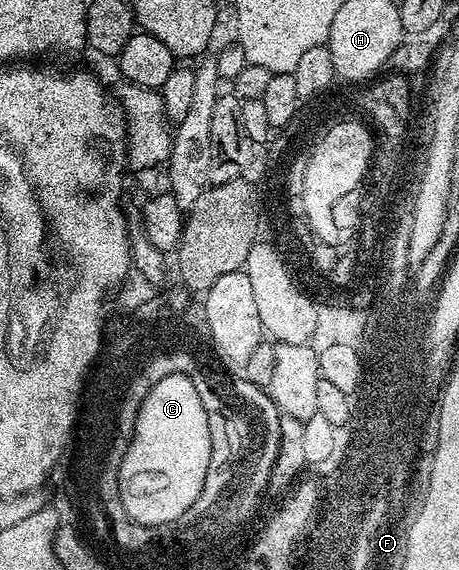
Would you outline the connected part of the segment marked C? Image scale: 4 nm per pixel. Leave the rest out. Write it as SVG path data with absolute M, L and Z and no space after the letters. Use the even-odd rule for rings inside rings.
M179 374L163 376L142 401L135 420L134 434L128 441L126 454L118 468L118 492L121 504L131 521L146 528L165 526L168 522L176 523L192 508L194 499L201 494L203 479L202 471L192 470L193 457L197 457L198 464L204 468L210 465L208 414L204 411L191 379ZM169 434L197 434L197 439L194 442L189 438L173 439L169 438Z

